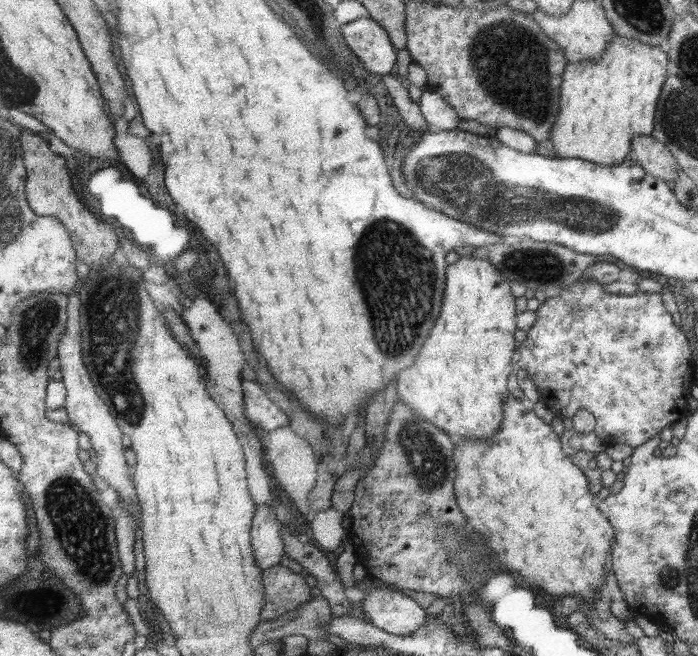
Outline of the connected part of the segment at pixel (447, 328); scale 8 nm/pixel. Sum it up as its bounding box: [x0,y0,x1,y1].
[395,256,515,439]

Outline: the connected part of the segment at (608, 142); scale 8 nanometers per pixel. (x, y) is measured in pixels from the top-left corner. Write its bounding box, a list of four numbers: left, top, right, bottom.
[549,34,668,166]

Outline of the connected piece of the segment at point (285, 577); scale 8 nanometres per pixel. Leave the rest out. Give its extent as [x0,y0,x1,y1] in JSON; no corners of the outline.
[260,564,311,620]

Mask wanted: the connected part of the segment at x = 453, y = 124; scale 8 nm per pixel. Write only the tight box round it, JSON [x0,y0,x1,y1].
[417,90,460,130]

